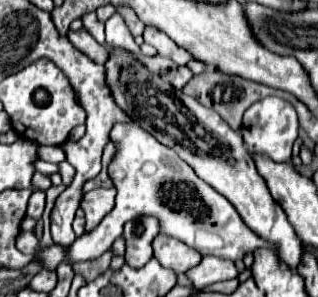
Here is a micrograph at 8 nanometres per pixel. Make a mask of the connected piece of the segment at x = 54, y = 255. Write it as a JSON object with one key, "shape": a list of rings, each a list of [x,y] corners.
{"shape":[[[116,123],[110,131],[110,141],[116,145],[116,155],[108,165],[108,175],[118,191],[114,209],[92,233],[78,237],[70,249],[60,249],[58,245],[48,247],[40,257],[44,267],[56,269],[62,261],[76,263],[100,257],[122,235],[124,223],[144,213],[154,215],[160,221],[162,233],[184,241],[202,255],[216,255],[236,261],[258,247],[276,249],[276,245],[262,241],[262,237],[244,225],[242,217],[226,197],[204,183],[188,163],[184,163],[172,149],[158,143],[156,137],[146,133],[138,123]]]}

